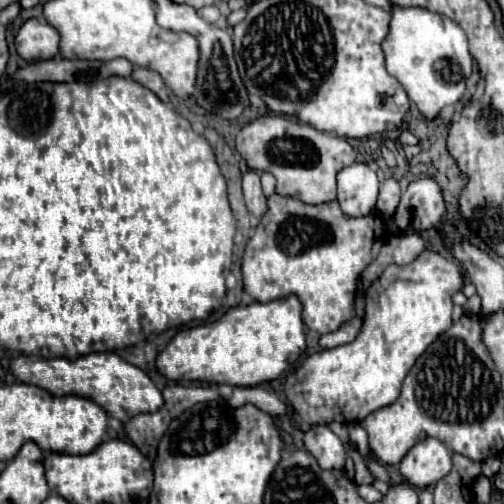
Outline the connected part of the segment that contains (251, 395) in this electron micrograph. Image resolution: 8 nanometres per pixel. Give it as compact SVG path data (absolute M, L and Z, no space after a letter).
M235 389L233 391L233 407L245 405L245 403L253 403L257 405L261 411L267 411L271 415L285 415L287 413L287 405L273 393L263 391L263 389Z

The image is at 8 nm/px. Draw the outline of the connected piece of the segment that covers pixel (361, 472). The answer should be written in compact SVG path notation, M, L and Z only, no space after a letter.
M347 451L349 457L355 461L355 481L357 485L363 485L363 483L373 483L373 475L369 473L363 457L357 453L357 451Z

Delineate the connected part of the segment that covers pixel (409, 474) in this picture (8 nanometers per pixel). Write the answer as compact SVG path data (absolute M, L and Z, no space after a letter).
M433 437L419 441L399 463L401 475L409 485L427 489L451 471L451 451Z

